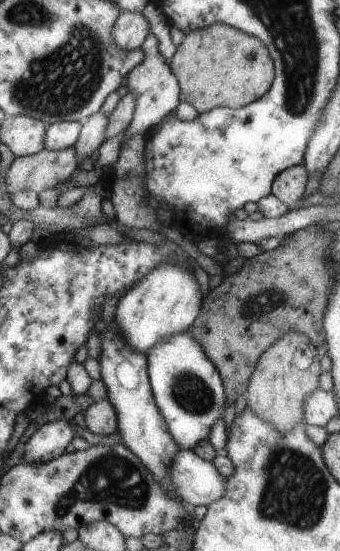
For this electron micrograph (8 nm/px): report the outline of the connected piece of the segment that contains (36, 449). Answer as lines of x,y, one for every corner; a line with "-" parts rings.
56,420
29,433
24,439
25,450
20,462
38,465
60,457
76,437
71,425
67,420

